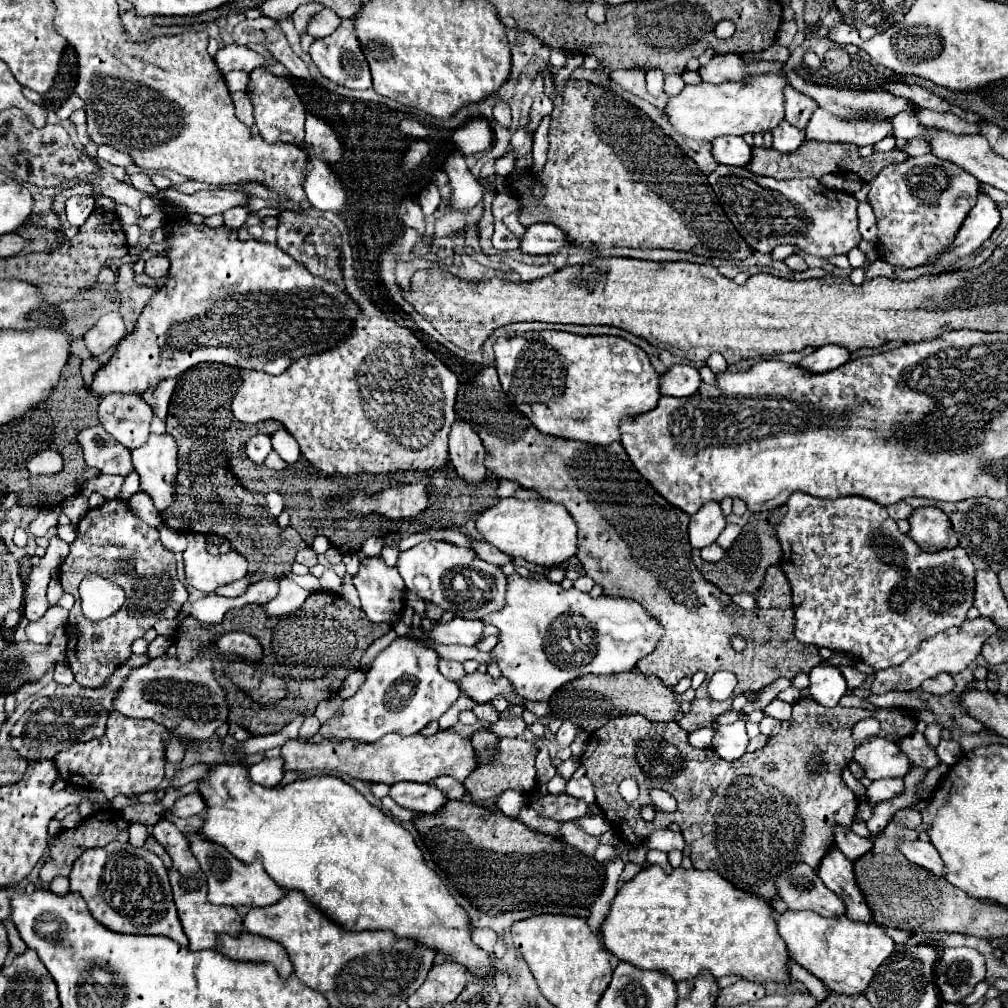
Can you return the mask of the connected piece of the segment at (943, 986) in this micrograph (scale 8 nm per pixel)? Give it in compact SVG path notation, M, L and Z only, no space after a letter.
M942 949L936 963L936 985L940 987L942 1001L960 1003L974 991L976 983L984 981L984 977L986 959L976 949Z

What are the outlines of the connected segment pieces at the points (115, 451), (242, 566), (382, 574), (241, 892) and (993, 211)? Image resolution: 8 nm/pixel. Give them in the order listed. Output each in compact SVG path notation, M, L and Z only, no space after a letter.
M102 425L80 431L78 443L84 451L86 465L98 469L100 473L128 475L134 469L130 451L124 445L116 443L116 439L112 439L112 435L108 435Z
M190 533L188 547L184 551L186 579L204 593L212 593L222 585L238 581L248 573L248 561L238 551L212 555L204 549L204 535Z
M380 555L360 563L352 583L362 601L362 611L374 623L396 623L404 609L404 581L396 567L388 567Z
M194 831L188 835L190 837L190 851L192 855L198 859L202 871L206 873L208 879L208 901L212 905L250 905L250 907L264 907L264 905L272 905L276 903L282 895L284 889L280 889L264 871L264 867L260 863L252 863L246 865L242 861L238 861L230 851L226 851L226 847L208 841L208 839L200 839L200 833Z
M984 193L978 195L978 203L972 207L968 217L964 219L960 231L956 233L954 241L946 251L942 249L926 267L930 269L950 269L954 263L958 263L962 257L974 253L998 227L1000 223L1000 211L996 203L986 197Z

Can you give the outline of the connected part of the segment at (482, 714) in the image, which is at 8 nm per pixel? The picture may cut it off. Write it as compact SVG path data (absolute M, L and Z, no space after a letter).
M484 703L484 705L478 705L478 707L474 707L474 713L476 713L476 717L482 721L482 723L496 723L498 719L500 719L500 715L498 715L498 711L490 705L490 703Z

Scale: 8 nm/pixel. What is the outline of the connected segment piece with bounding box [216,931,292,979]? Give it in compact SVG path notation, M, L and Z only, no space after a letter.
M246 931L238 937L222 935L222 939L218 939L218 943L216 943L216 951L234 961L272 963L276 967L278 975L284 979L292 975L292 965L290 965L290 959L288 959L284 947L266 937L250 935Z

